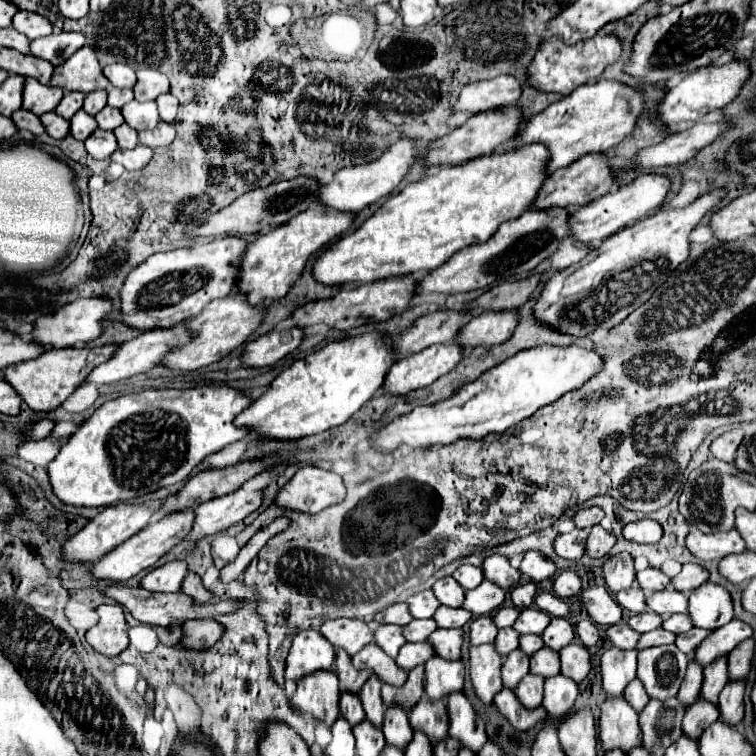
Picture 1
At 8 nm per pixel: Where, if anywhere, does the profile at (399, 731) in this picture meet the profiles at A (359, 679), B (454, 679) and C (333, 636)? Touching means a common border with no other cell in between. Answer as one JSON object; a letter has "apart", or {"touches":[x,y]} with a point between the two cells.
{"A":"apart","B":"apart","C":"apart"}

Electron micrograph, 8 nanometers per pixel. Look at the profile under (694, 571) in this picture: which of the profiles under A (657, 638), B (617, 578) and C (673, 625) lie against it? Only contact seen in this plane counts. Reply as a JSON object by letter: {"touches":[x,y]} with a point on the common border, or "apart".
{"A":"apart","B":"apart","C":"apart"}

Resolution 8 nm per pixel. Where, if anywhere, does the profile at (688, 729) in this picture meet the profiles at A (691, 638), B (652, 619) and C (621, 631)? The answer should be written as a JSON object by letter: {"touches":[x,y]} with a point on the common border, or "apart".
{"A":"apart","B":"apart","C":"apart"}

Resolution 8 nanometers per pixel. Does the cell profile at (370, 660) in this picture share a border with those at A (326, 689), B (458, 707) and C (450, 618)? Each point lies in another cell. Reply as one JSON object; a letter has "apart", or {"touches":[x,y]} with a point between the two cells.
{"A":"apart","B":"apart","C":"apart"}

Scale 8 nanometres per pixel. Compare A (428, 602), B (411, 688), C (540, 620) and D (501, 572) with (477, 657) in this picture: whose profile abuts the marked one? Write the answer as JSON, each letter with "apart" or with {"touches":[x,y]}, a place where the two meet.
{"A":"apart","B":"apart","C":"apart","D":"apart"}

